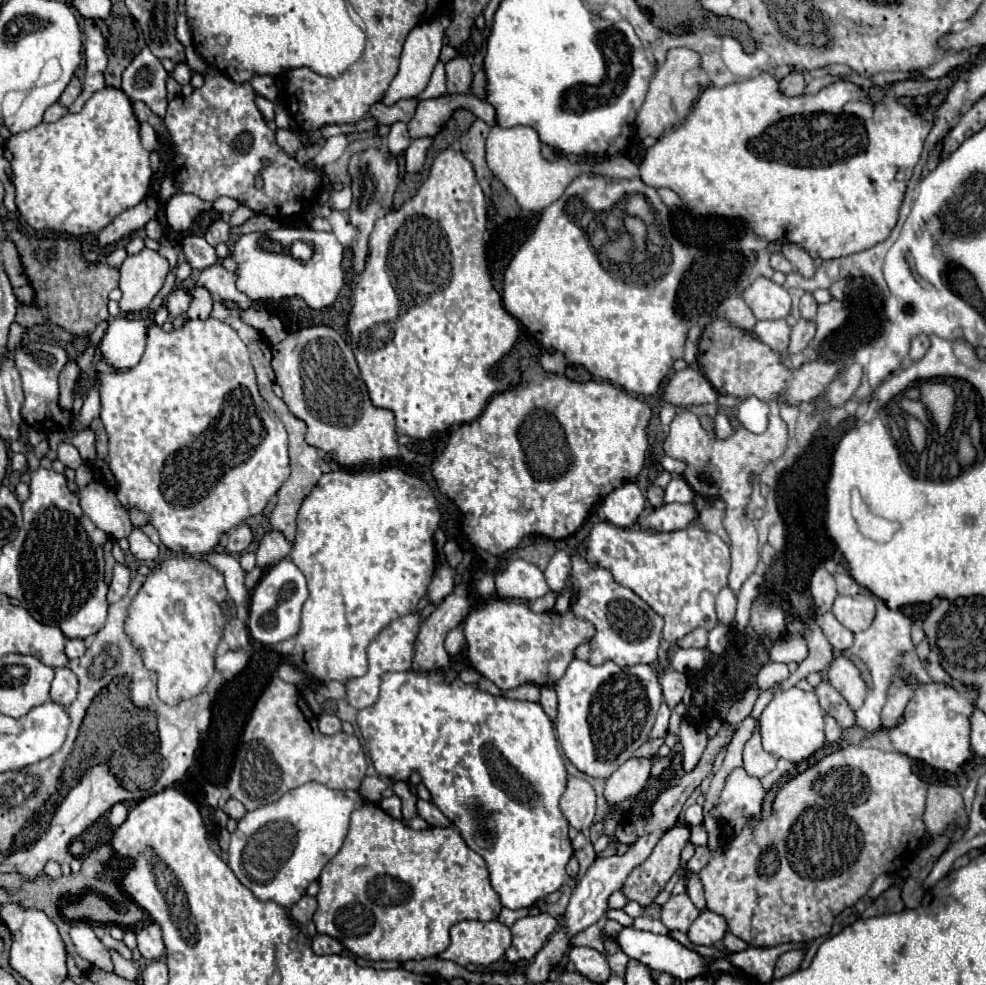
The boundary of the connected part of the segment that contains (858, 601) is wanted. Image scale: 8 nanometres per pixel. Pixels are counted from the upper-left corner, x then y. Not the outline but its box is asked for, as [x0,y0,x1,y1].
[832,594,874,632]

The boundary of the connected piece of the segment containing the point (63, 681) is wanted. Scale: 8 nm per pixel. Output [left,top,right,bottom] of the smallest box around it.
[50,668,78,706]

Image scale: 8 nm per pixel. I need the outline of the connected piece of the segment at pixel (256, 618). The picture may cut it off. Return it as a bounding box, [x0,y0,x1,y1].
[248,558,308,644]

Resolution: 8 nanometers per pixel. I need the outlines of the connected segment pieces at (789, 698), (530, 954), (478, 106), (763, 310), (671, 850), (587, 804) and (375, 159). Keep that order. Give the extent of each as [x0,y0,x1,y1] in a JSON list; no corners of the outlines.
[[760,688,826,764],[506,912,558,960],[408,94,494,140],[742,278,790,320],[622,824,690,908],[560,778,596,834],[348,148,398,274]]

